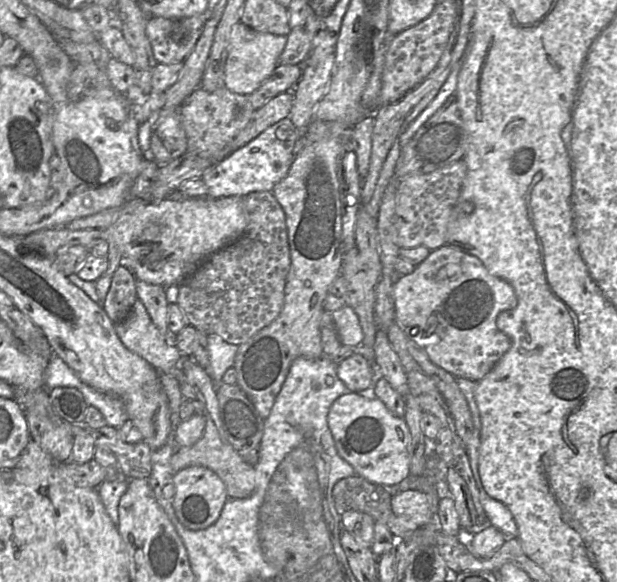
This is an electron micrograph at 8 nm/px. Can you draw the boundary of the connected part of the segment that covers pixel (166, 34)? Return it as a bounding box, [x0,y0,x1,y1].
[146,16,205,64]

